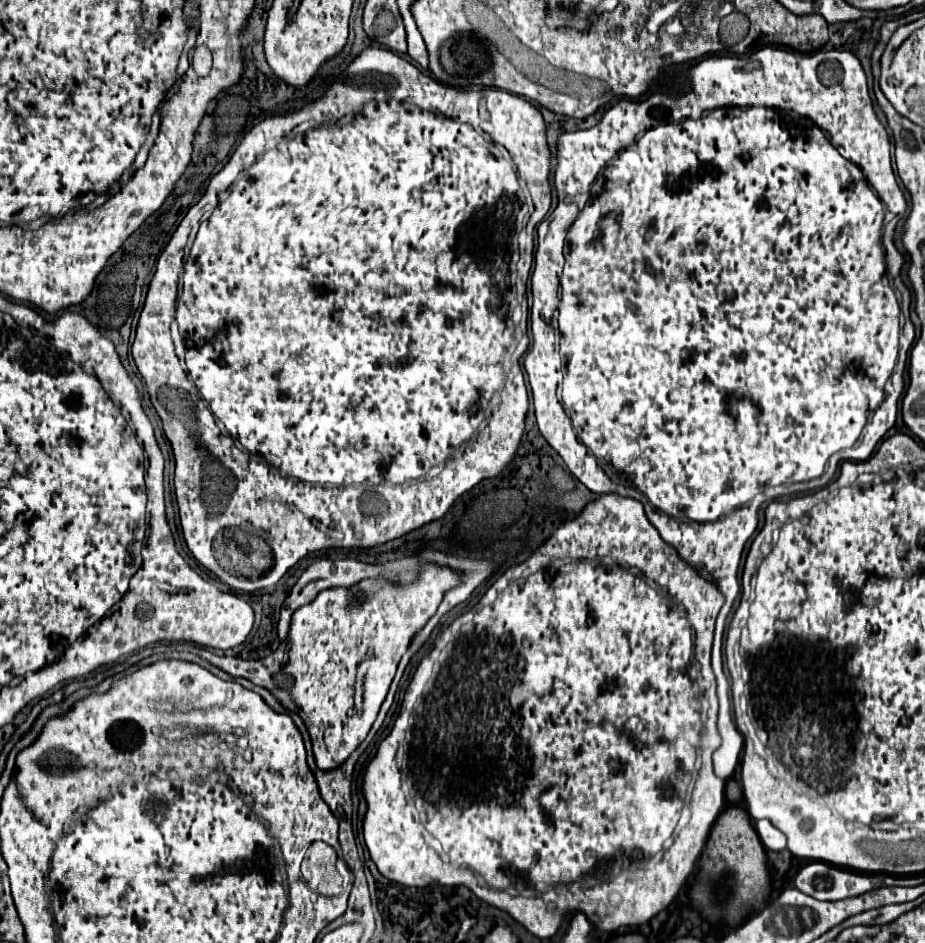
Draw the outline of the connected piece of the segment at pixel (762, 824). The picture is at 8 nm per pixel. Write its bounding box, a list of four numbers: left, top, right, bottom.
[756,820,786,852]

